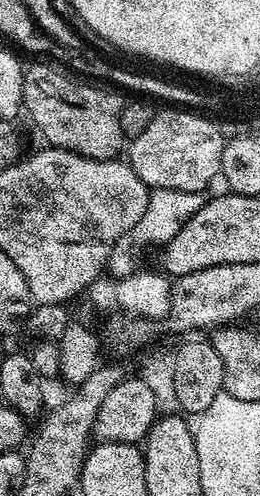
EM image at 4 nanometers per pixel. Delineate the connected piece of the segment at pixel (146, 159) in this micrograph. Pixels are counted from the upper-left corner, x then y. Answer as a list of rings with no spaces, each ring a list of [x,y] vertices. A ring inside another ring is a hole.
[[[175,110],[179,112],[158,111],[151,118],[151,126],[139,134],[139,138],[128,141],[127,162],[143,178],[143,182],[151,190],[162,188],[163,190],[187,190],[188,192],[204,193],[205,187],[221,175],[221,162],[225,149],[225,137],[220,133],[218,125],[211,122],[205,116],[193,110]]]

